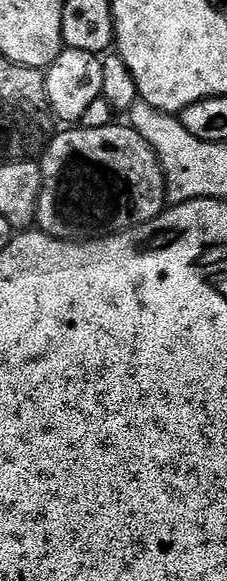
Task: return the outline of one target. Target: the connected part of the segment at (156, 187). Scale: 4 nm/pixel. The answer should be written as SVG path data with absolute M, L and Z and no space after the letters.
M77 125L72 129L61 129L65 131L58 130L52 139L57 143L69 143L73 151L81 151L81 154L88 155L94 162L101 162L121 174L122 178L129 179L129 186L133 187L133 199L137 199L137 207L145 207L145 211L149 211L149 203L153 203L153 207L158 207L162 212L167 207L165 170L152 145L131 125L124 126L87 128Z

